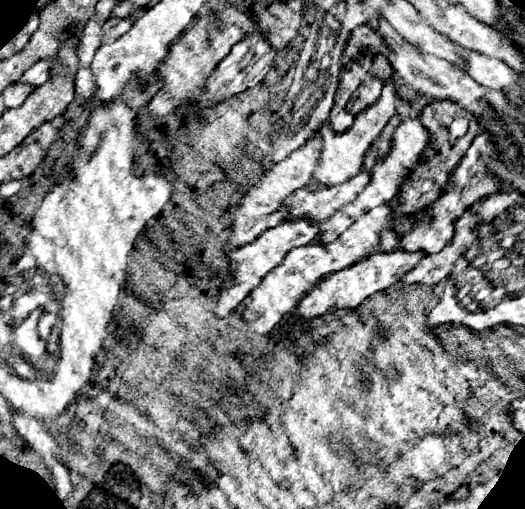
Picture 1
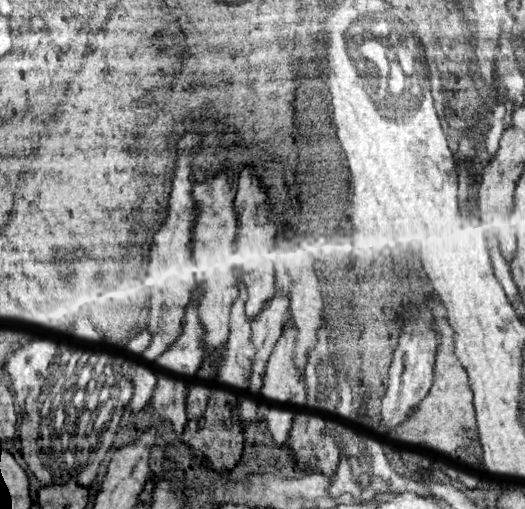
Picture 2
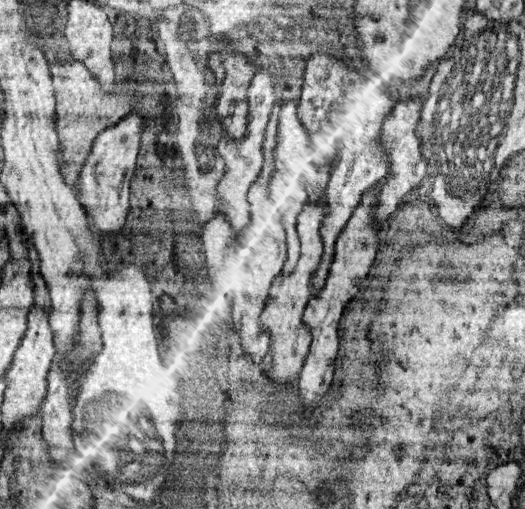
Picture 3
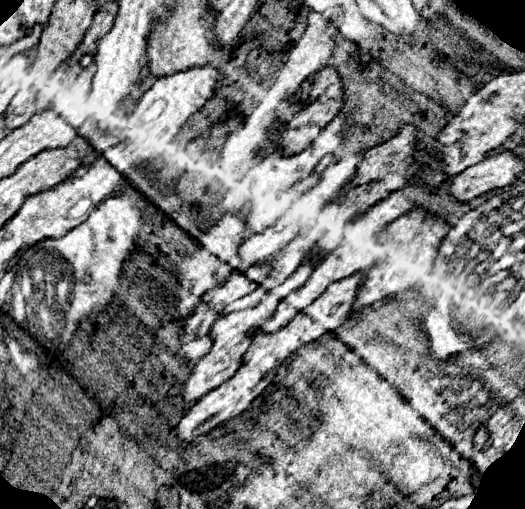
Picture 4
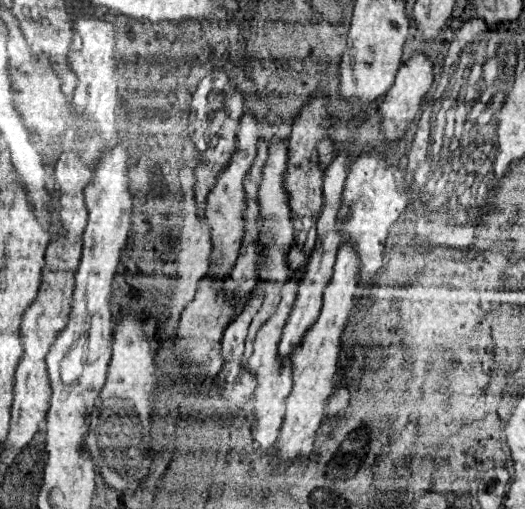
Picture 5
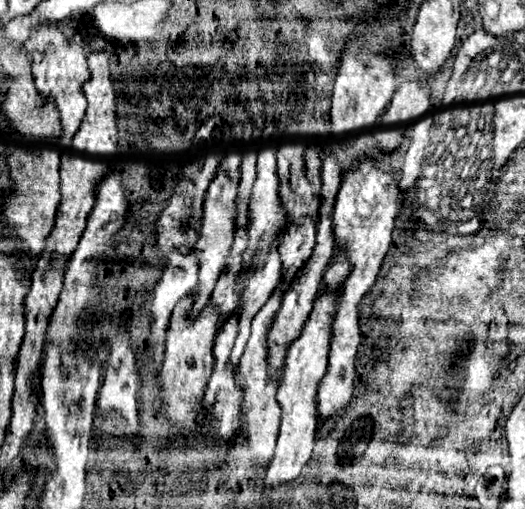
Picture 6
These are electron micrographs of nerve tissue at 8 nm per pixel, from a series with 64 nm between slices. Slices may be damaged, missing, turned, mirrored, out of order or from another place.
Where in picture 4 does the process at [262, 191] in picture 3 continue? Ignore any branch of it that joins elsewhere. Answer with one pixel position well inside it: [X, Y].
[261, 249]

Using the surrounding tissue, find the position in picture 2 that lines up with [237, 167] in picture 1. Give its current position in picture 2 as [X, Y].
[340, 320]

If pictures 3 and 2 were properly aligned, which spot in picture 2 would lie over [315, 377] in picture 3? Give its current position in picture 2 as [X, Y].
[190, 140]

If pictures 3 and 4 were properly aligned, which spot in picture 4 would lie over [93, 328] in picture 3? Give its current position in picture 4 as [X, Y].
[89, 197]

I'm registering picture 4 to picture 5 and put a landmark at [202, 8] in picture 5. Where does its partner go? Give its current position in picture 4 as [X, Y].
[347, 18]

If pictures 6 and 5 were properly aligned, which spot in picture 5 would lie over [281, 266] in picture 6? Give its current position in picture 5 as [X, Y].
[283, 282]

